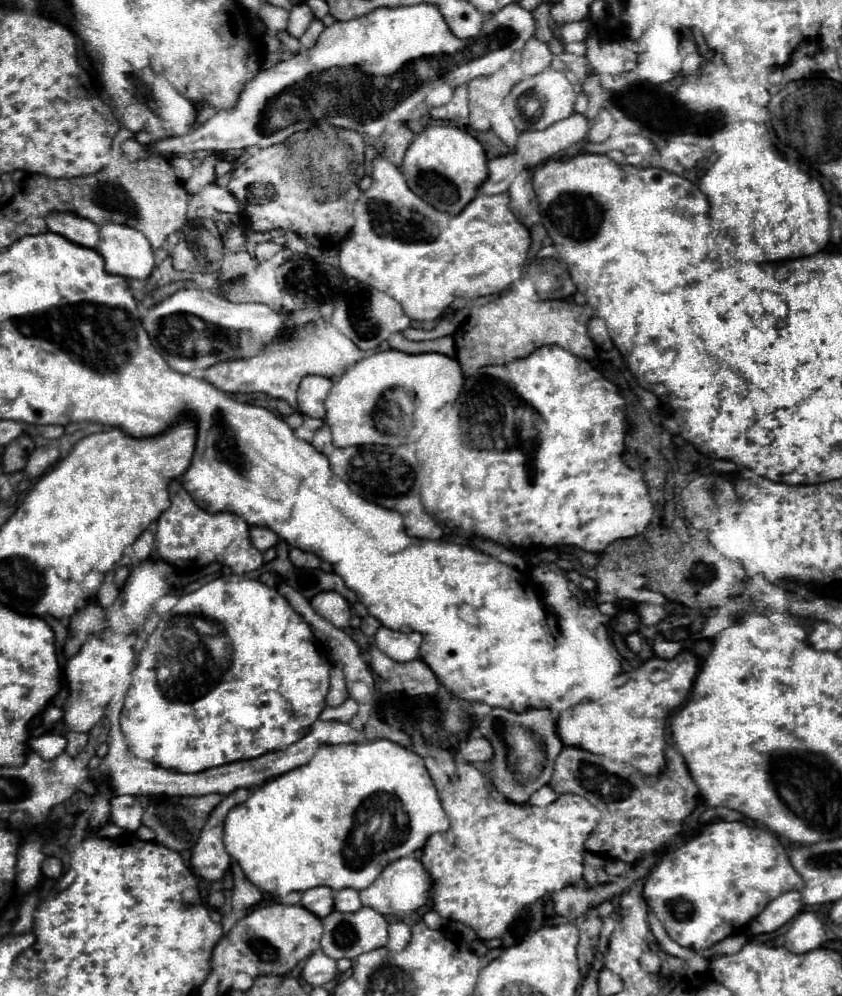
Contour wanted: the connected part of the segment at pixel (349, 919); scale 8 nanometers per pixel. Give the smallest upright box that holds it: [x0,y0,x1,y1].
[320,908,388,960]

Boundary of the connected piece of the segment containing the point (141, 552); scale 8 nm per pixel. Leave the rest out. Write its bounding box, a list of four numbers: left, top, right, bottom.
[132,524,156,560]

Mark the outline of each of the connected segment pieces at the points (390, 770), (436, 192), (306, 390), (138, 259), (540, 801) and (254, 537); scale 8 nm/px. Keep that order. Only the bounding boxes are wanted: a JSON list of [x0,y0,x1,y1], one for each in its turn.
[[224,740,448,896],[400,126,486,212],[298,376,332,418],[96,224,156,280],[528,786,558,806],[250,528,278,552]]

